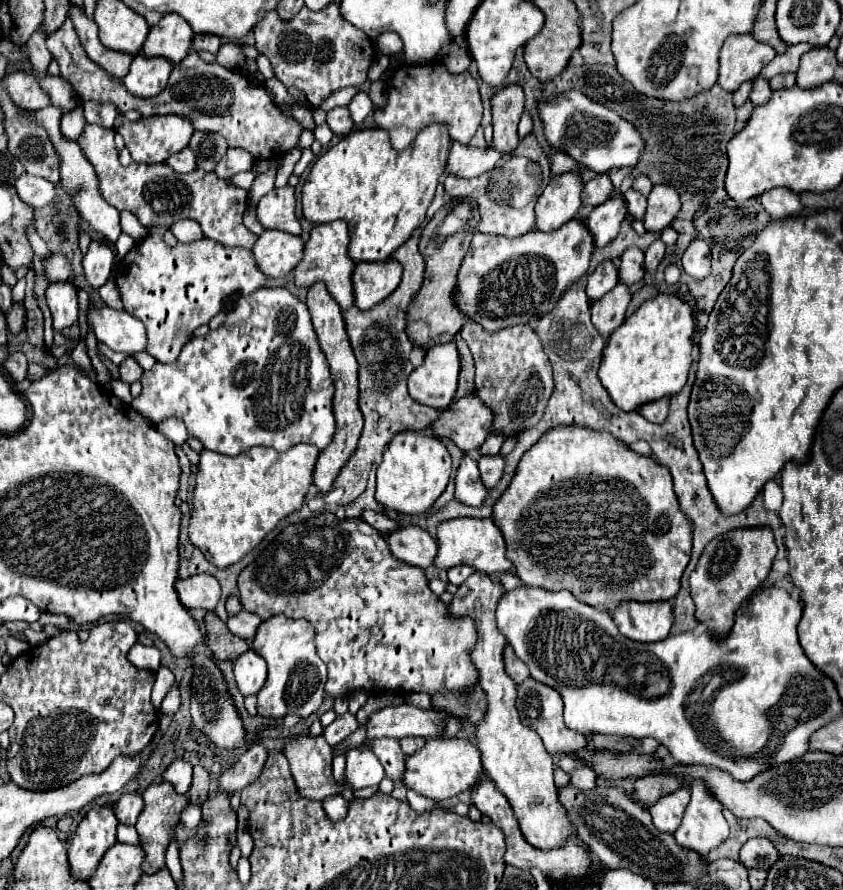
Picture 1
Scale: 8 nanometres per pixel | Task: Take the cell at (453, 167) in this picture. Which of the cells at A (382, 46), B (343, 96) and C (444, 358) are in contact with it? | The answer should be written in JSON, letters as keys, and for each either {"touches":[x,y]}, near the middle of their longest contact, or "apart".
{"A":"apart","B":"apart","C":"apart"}

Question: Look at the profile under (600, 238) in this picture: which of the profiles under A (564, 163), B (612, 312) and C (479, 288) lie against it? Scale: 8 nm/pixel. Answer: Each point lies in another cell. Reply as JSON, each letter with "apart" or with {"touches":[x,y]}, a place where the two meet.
{"A":"apart","B":"apart","C":{"touches":[590,234]}}

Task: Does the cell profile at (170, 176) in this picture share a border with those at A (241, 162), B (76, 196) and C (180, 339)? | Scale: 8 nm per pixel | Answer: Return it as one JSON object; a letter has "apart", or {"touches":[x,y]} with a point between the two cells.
{"A":{"touches":[221,178]},"B":{"touches":[97,178]},"C":{"touches":[225,244]}}

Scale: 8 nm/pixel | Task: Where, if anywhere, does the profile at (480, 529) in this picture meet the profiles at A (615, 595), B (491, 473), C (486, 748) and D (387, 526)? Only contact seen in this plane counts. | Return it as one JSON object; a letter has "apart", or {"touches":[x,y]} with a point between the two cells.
{"A":{"touches":[504,542]},"B":"apart","C":{"touches":[485,573]},"D":"apart"}

